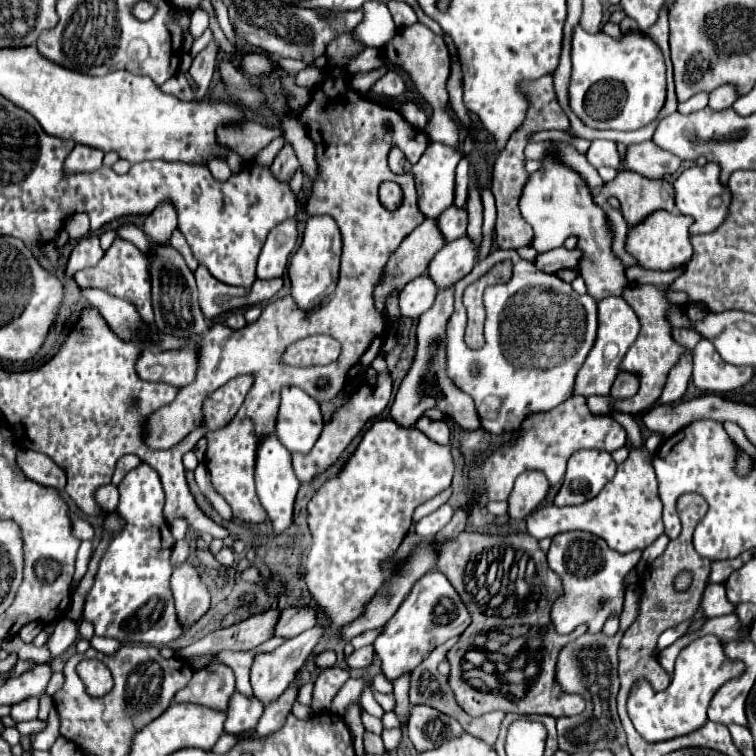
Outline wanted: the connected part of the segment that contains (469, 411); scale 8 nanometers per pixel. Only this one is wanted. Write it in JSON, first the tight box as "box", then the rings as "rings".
{"box":[391,288,481,430],"rings":[[[453,288],[441,290],[435,296],[433,306],[419,316],[417,332],[415,332],[415,338],[417,338],[415,358],[391,404],[391,416],[395,422],[401,422],[401,426],[413,426],[427,408],[439,408],[447,412],[453,418],[453,422],[457,422],[465,430],[475,430],[481,424],[479,416],[475,414],[473,398],[461,392],[447,376],[447,356],[445,356],[447,334],[445,330],[447,330],[447,320],[451,314],[453,314]]]}

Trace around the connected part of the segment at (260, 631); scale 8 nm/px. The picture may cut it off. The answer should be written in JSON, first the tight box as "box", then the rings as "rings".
{"box":[177,610,279,660],"rings":[[[267,610],[265,614],[249,616],[247,620],[233,624],[229,628],[209,632],[191,646],[181,648],[177,658],[189,660],[193,656],[217,654],[221,650],[253,650],[271,638],[271,630],[275,626],[277,616],[279,616],[277,610]]]}

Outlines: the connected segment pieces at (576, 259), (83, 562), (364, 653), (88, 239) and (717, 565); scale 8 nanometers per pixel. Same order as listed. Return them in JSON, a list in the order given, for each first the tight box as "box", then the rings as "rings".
[{"box":[535,246,583,272],"rings":[[[561,246],[561,248],[555,248],[555,250],[549,250],[549,252],[539,254],[535,266],[539,270],[543,270],[543,272],[557,272],[561,268],[579,270],[581,258],[583,258],[583,252],[579,248],[567,250],[565,246]]]},{"box":[75,540,93,580],"rings":[[[87,540],[87,542],[81,542],[79,552],[77,552],[77,570],[75,570],[75,580],[81,580],[83,574],[87,572],[87,564],[89,564],[91,552],[93,552],[91,542],[89,542],[89,540]]]},{"box":[347,646,373,668],"rings":[[[365,646],[365,648],[359,648],[355,650],[349,658],[347,658],[347,666],[349,668],[365,668],[369,666],[373,660],[373,646]]]},{"box":[67,234,103,276],"rings":[[[87,234],[73,248],[73,254],[67,262],[67,276],[73,276],[75,272],[79,272],[87,266],[95,266],[101,260],[101,256],[103,256],[103,250],[99,246],[99,236]]]},{"box":[707,552,753,584],"rings":[[[743,552],[739,558],[733,558],[733,560],[719,560],[719,562],[713,562],[711,564],[711,574],[709,574],[709,580],[707,584],[723,584],[735,570],[739,570],[753,554],[751,552]]]}]

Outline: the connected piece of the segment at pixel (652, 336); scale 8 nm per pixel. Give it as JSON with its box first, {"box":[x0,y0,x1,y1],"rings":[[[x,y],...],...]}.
{"box":[615,284,685,414],"rings":[[[649,284],[627,286],[625,292],[623,292],[623,298],[635,310],[635,314],[637,314],[637,318],[641,322],[641,332],[639,332],[637,340],[633,342],[633,346],[623,356],[623,360],[619,364],[619,370],[637,374],[641,386],[639,386],[639,392],[637,392],[635,398],[615,402],[615,408],[621,410],[621,412],[639,414],[641,410],[653,406],[659,400],[659,394],[663,392],[663,386],[665,386],[669,370],[677,364],[677,360],[681,358],[681,354],[685,350],[679,348],[679,344],[675,344],[675,340],[671,338],[671,328],[667,326],[667,320],[665,320],[665,312],[671,308],[671,302],[665,300],[665,296],[661,294],[659,286],[649,286]]]}

